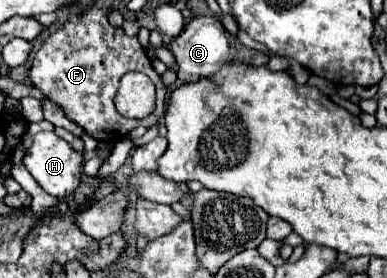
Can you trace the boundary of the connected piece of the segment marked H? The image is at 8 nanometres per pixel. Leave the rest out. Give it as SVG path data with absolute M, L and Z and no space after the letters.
M40 131L34 137L32 147L24 155L24 165L30 171L30 175L38 181L38 185L46 193L50 193L58 199L66 199L76 191L76 187L80 183L80 177L82 177L82 163L84 163L84 153L76 153L54 131Z

